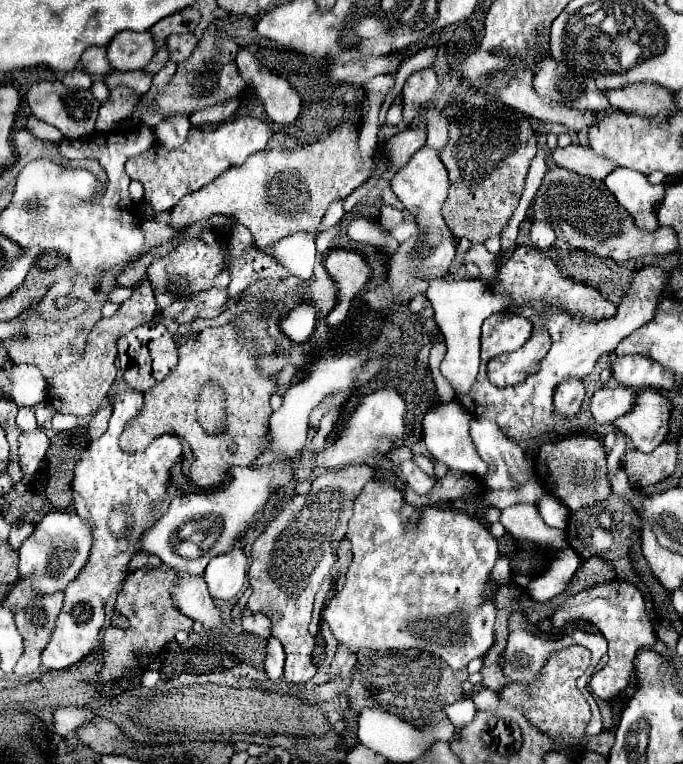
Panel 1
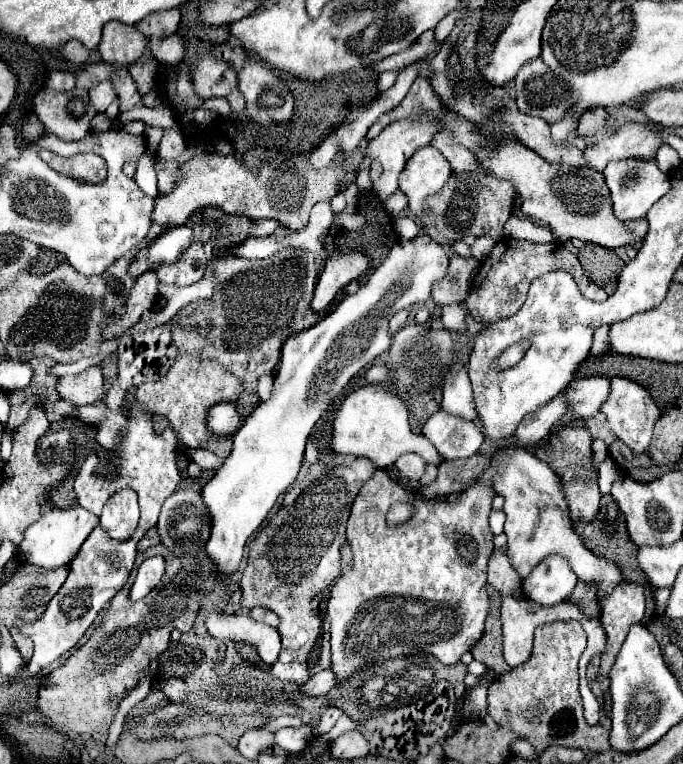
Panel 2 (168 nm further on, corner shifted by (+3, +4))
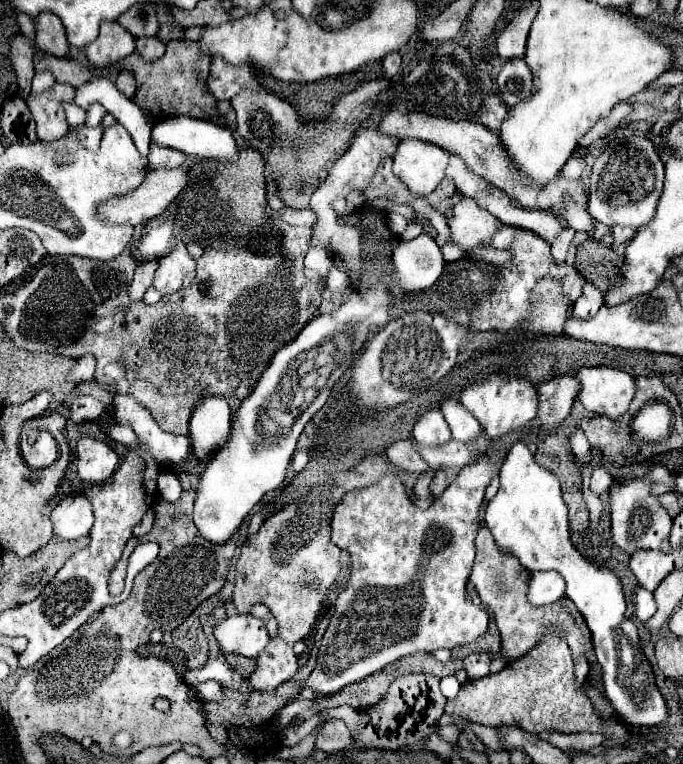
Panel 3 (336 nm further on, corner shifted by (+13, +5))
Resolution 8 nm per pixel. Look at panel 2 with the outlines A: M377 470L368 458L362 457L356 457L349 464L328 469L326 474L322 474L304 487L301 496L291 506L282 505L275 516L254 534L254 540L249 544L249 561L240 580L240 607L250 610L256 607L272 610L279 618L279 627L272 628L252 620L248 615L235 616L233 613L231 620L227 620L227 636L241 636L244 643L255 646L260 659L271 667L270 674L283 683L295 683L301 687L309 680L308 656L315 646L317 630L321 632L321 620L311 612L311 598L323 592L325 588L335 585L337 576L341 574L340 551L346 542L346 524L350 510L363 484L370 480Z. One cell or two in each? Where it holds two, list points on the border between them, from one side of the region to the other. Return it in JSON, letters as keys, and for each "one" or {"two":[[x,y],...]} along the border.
{"A":{"two":[[276,628],[281,648],[271,666]]}}

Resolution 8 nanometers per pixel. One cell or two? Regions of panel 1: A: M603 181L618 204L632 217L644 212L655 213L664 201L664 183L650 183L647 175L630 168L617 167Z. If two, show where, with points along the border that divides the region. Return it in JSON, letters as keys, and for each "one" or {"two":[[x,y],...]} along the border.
{"A":"one"}

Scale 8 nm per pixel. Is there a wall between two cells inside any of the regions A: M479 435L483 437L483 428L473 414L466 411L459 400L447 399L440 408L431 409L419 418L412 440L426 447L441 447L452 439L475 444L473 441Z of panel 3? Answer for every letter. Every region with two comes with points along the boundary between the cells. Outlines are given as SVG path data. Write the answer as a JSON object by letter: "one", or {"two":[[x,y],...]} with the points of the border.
{"A":{"two":[[440,408],[447,423],[452,438]]}}

